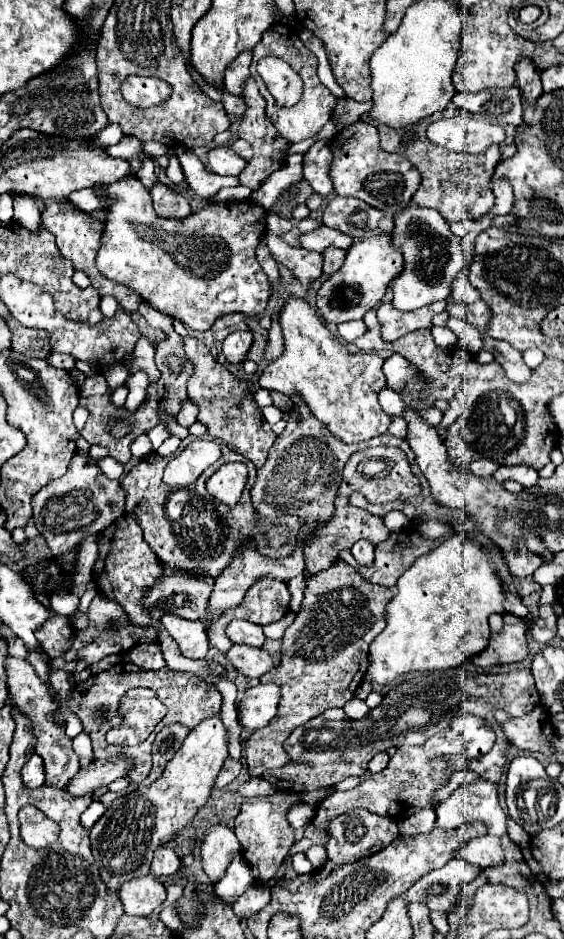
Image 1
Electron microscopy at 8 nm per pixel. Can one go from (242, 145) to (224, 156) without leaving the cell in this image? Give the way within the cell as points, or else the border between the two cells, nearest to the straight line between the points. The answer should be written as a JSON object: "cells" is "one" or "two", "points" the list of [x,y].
{"cells":"two","points":[[230,145],[230,148],[233,148],[236,151],[236,154],[238,154],[238,156],[241,156],[242,158],[244,158],[244,160],[248,161]]}

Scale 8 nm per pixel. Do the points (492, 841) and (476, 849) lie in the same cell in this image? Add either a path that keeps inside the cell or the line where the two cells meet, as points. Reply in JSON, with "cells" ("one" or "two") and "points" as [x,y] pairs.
{"cells":"one","points":[[484,845]]}

